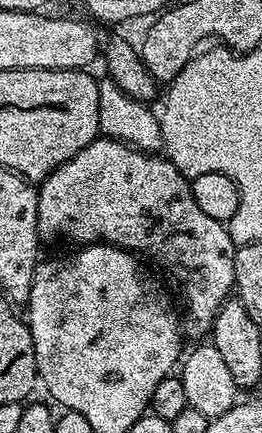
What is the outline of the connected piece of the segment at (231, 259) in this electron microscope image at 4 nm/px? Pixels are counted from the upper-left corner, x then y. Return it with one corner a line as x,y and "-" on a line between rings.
98,136
91,144
87,144
87,148
83,148
83,152
71,156
71,160
67,160
59,168
55,168
55,172
48,174
45,181
40,183
37,192
37,231
42,243
45,244
57,241
77,242
73,244
104,244
106,246
116,246
118,250
128,250
130,254
140,256
142,259
150,258
177,285
177,290
181,293
181,302
185,305
183,318
187,323
188,333
190,330
193,334
208,335
212,331
213,321
219,312
219,308
235,290
237,280
235,252
237,251
237,247
233,245
228,225
219,220
211,220
211,216
206,216
199,209
199,204
195,204
195,196
193,195
190,179
181,174
179,168
175,168
175,164
171,164
168,158
157,152
136,150
134,146
128,146
126,142
117,142
114,138

